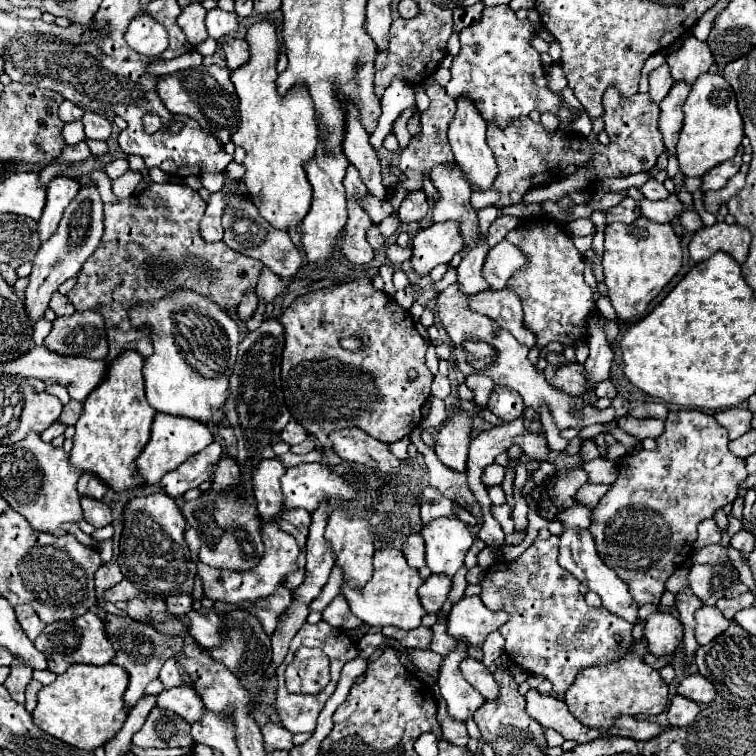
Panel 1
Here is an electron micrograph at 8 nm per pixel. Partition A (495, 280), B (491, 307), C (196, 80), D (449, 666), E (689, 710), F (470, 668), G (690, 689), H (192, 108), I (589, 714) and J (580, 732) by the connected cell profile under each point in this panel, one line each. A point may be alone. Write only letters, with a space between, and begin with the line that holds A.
A
B
C H
D
E
F
G
I
J

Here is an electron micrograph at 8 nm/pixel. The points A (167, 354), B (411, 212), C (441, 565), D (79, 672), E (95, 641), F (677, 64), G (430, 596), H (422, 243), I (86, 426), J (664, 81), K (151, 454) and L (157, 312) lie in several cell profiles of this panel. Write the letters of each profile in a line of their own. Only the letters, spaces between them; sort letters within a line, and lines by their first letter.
A L
B
C
D
E
F
G
H
I
J
K

